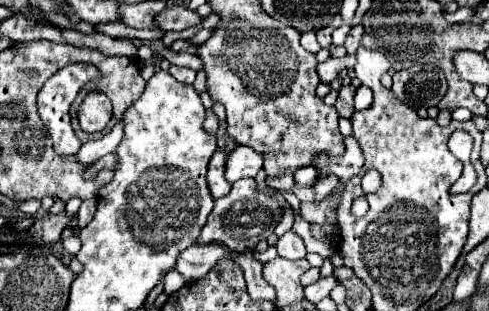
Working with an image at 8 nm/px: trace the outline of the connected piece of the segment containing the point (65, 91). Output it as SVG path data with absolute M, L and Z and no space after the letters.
M73 63L61 71L57 71L45 85L43 89L39 91L39 97L37 97L37 107L39 107L39 115L41 115L41 121L45 123L47 131L51 133L51 139L53 139L53 149L59 153L59 155L75 155L81 147L81 141L75 137L73 129L71 129L71 117L69 117L69 107L75 99L75 95L79 93L79 89L91 81L91 79L99 79L101 73L93 67L93 65L83 65L83 63Z

